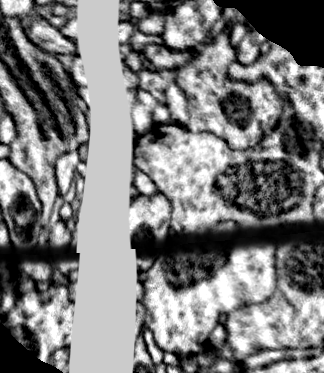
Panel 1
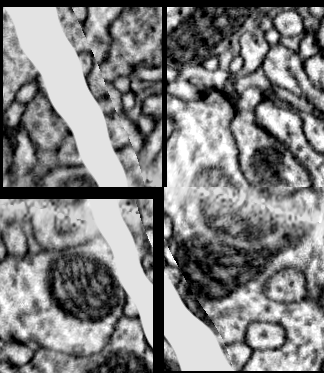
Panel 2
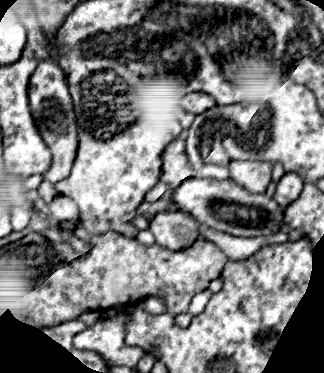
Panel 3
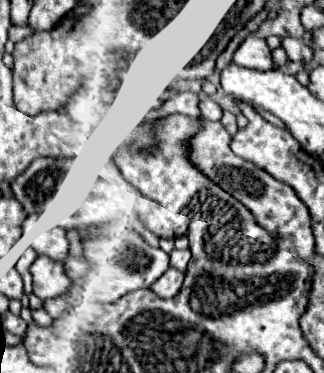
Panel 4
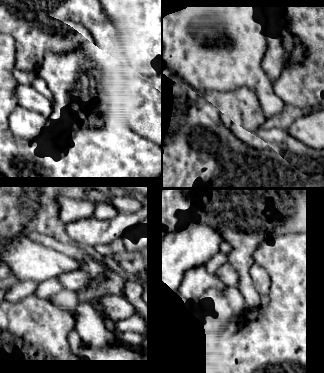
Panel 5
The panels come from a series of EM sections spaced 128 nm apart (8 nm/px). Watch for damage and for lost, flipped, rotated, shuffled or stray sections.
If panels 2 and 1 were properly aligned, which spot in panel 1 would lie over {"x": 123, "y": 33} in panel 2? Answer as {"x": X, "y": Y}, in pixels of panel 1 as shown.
{"x": 20, "y": 166}

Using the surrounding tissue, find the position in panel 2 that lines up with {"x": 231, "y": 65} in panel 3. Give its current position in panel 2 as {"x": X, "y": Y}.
{"x": 124, "y": 358}

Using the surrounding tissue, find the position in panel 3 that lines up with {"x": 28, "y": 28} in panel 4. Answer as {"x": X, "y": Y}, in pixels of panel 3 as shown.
{"x": 169, "y": 317}

